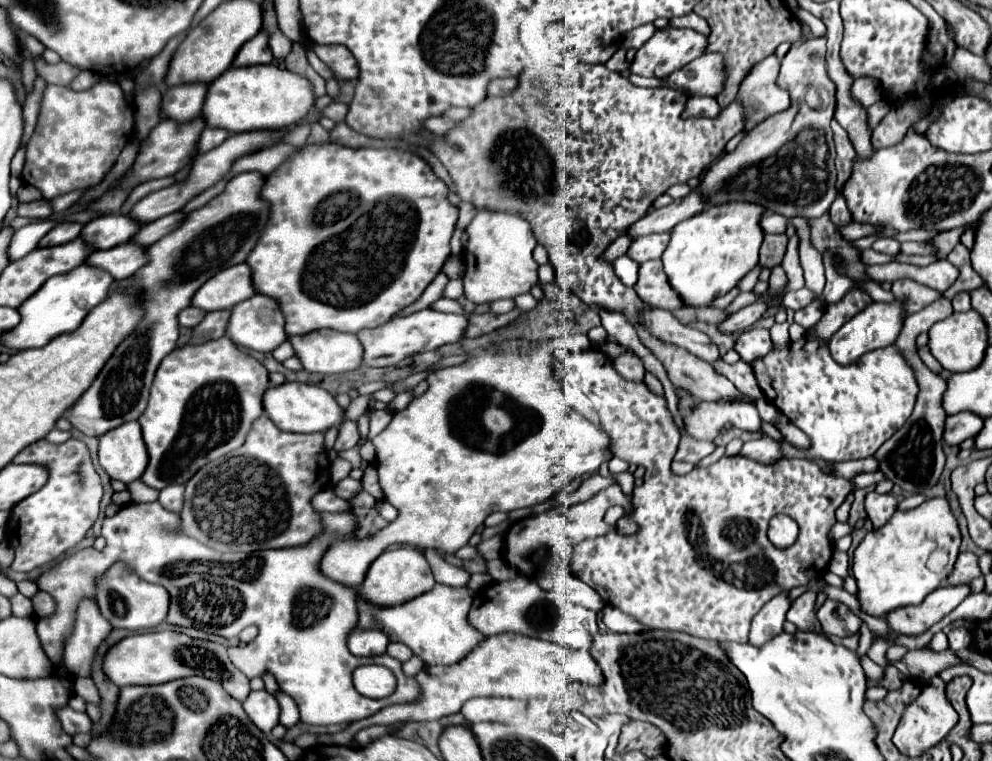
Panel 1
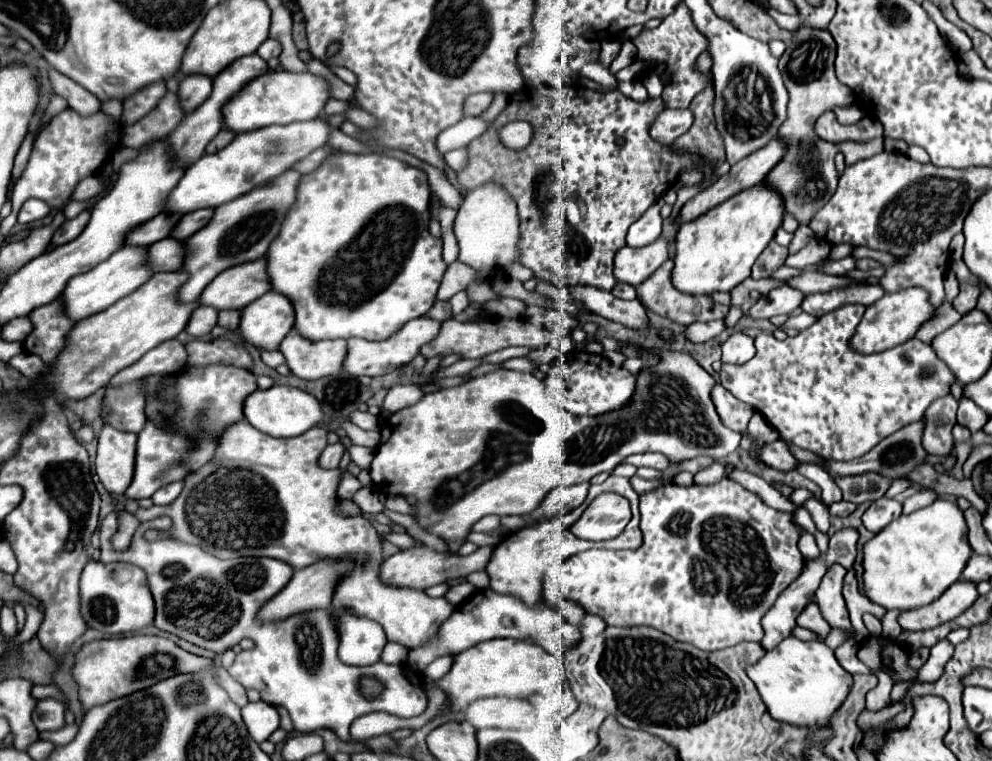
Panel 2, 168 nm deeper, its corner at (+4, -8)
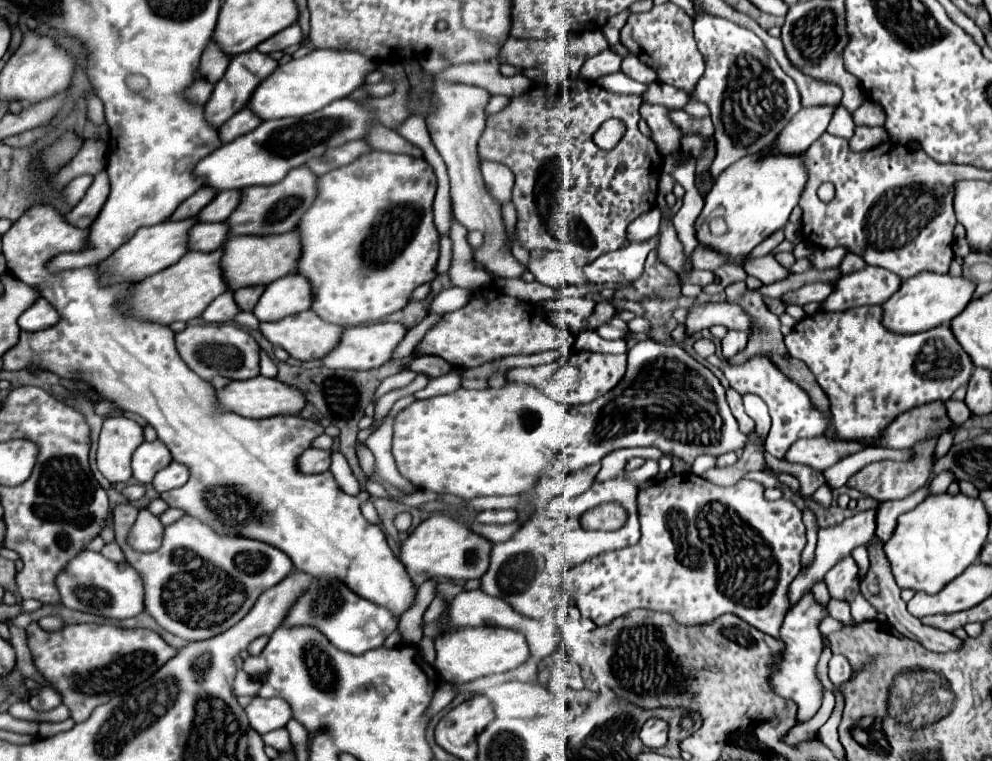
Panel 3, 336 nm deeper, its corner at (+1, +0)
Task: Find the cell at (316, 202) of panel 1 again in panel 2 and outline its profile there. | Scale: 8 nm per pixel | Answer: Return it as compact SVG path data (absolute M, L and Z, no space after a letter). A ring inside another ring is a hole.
M339 152L339 154L343 154L343 164L339 164L339 158L335 156L335 158L329 158L319 170L315 170L315 172L311 172L311 174L305 174L305 176L301 178L301 184L299 184L299 190L297 190L297 202L295 202L293 208L289 210L289 214L287 214L287 218L285 218L285 222L283 222L283 228L281 228L279 236L271 242L271 246L269 246L267 254L265 254L267 264L269 264L269 266L267 266L267 272L271 274L273 290L275 290L275 292L281 292L283 296L289 296L289 298L291 298L291 302L293 302L293 306L295 306L295 314L297 314L295 326L299 328L299 332L301 332L305 338L309 338L309 340L323 340L323 338L353 338L353 336L357 336L357 338L365 338L365 340L385 340L387 336L391 336L393 332L397 332L405 322L423 316L423 314L433 306L435 294L437 294L439 284L441 284L441 278L443 278L443 274L445 274L445 270L447 270L447 264L445 264L443 258L441 258L441 246L443 246L441 240L433 238L433 236L427 232L427 226L429 226L429 220L431 220L431 214L429 214L431 190L429 190L429 184L427 184L427 174L425 174L423 170L413 168L413 166L409 166L409 164L397 160L397 158L389 158L389 156L383 156L383 154L347 154L347 152Z

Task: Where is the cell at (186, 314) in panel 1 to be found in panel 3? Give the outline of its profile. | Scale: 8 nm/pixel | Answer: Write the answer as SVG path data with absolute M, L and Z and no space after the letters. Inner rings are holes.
M224 292L220 294L204 312L202 312L202 320L208 322L208 324L214 324L214 322L230 322L236 314L238 314L238 306L234 304L234 296L232 292Z

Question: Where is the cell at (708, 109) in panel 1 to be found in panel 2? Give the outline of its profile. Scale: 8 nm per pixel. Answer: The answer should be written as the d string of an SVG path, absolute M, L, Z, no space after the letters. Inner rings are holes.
M663 110L651 126L651 138L659 144L673 144L681 134L685 134L693 124L693 114L689 110Z

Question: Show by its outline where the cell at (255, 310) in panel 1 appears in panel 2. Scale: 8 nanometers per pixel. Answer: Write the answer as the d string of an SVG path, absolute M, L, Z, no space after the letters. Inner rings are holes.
M271 290L243 310L239 328L245 342L265 350L277 350L293 324L295 310L291 300Z

